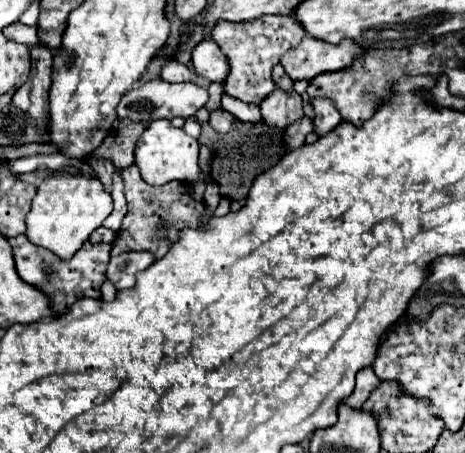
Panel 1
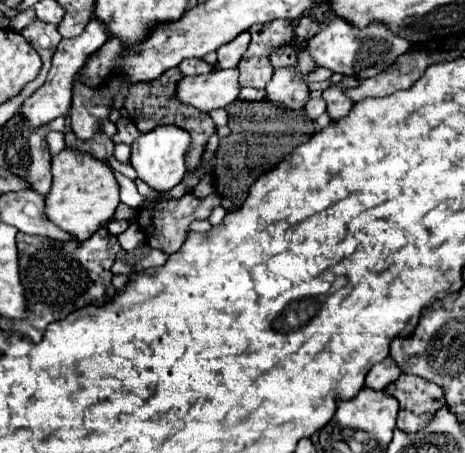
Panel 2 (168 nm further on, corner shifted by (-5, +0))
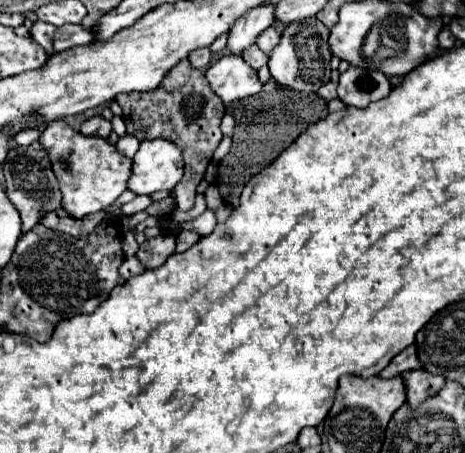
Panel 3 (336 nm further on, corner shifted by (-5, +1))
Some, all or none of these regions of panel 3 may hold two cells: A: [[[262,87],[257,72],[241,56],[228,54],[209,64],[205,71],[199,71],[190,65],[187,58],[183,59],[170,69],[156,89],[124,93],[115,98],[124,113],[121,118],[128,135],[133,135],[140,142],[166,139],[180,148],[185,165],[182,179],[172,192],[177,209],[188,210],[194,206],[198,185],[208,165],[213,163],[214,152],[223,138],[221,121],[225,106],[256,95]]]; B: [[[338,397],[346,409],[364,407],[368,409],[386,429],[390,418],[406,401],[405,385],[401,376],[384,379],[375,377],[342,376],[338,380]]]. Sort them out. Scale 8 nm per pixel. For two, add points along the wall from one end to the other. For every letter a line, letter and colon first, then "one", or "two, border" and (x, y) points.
A: two, border (205, 71), (202, 74), (204, 80), (225, 105)
B: one

